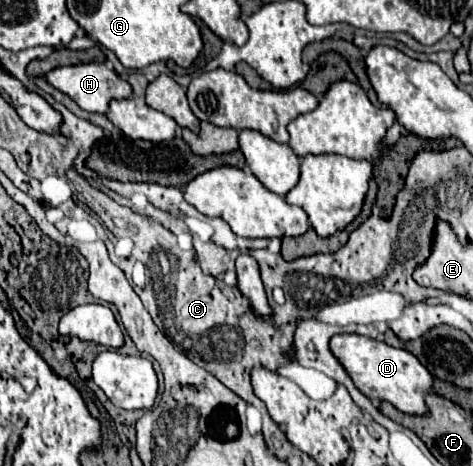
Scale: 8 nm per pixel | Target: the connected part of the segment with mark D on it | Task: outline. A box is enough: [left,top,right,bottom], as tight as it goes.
[331,334,433,416]

